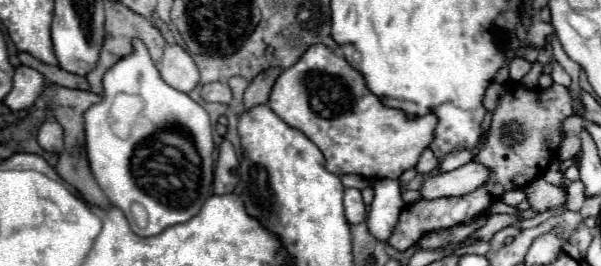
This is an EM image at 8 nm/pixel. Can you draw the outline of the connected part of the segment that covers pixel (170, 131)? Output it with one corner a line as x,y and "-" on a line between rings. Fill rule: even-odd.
134,41
134,53
120,59
116,65
112,65
112,69
108,69
108,73
104,75
102,101
98,105
92,105
84,113
84,119
86,119
86,151
88,151
88,161
90,161
92,175
98,181
104,195
110,199
110,203
124,211
124,215
128,217
130,227
132,227
132,231
136,235
152,237
152,235
162,233
170,225
186,223
206,203
206,197
212,195
214,141
212,141
210,117
186,93
180,93
180,91
172,89
170,85
166,85
160,79
156,65
152,63
146,47
140,41
-
118,93
138,95
142,99
142,103
144,103
144,107
142,107
142,111
138,115
138,121
134,123
134,127
130,129
130,135
126,139
118,137
114,133
112,123
110,123
110,103
114,101
114,97
-
132,203
144,205
144,209
148,211
148,227
140,229
134,223
134,217
132,217
132,211
130,211

